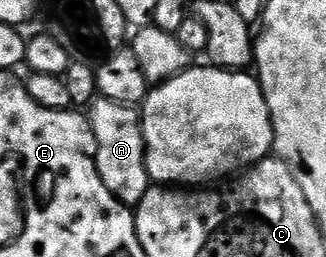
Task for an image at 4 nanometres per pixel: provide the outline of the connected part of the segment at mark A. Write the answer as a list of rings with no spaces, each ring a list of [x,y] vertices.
[[[98,95],[88,105],[88,116],[92,131],[96,135],[96,163],[104,187],[108,187],[108,191],[112,191],[112,195],[116,195],[116,199],[120,199],[126,205],[137,206],[138,201],[144,199],[144,195],[152,187],[146,170],[146,140],[142,134],[142,119],[139,110],[128,105],[112,103],[112,99]]]

